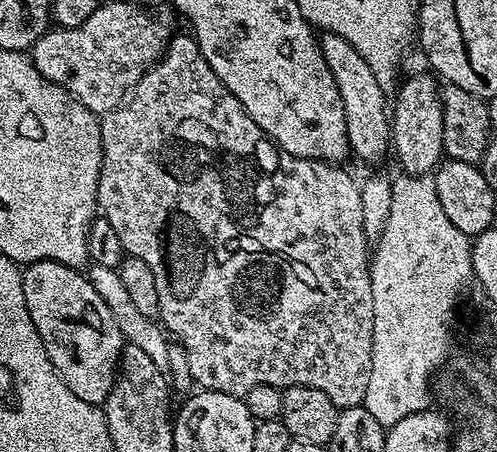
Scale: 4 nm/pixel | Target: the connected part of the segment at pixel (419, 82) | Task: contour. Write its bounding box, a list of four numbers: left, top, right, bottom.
[390,74,444,174]

